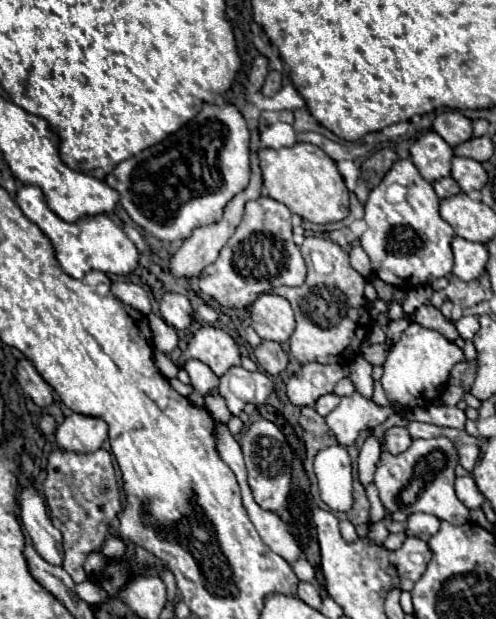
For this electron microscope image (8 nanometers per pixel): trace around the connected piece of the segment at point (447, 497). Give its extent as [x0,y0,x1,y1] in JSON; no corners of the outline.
[376,437,470,525]

